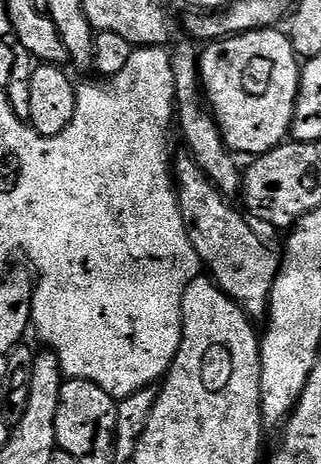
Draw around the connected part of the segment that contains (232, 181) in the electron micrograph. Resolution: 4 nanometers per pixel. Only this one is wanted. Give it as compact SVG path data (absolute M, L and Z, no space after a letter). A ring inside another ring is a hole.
M184 41L171 54L171 73L175 73L175 123L181 126L181 135L185 138L184 150L193 156L193 160L203 169L203 173L216 185L218 191L226 197L237 197L241 193L242 168L237 168L238 160L234 152L223 141L219 125L212 111L207 109L205 96L201 90L201 64L199 51L192 42Z

